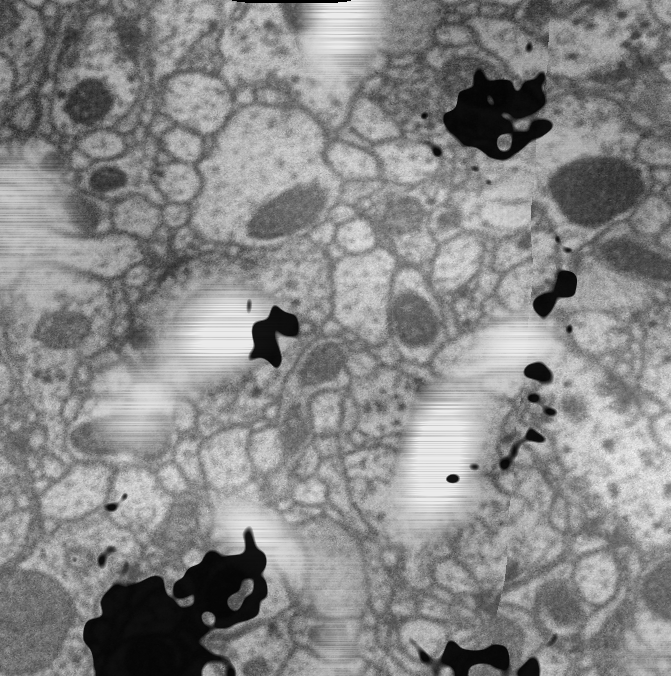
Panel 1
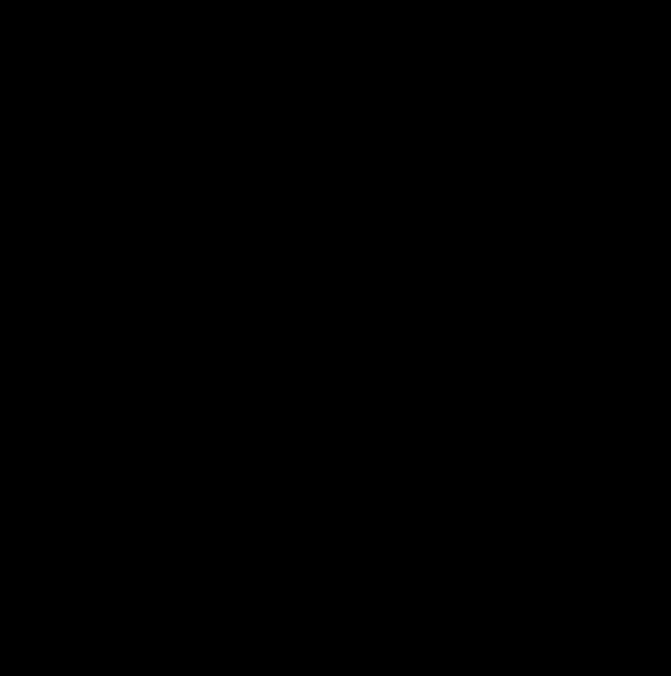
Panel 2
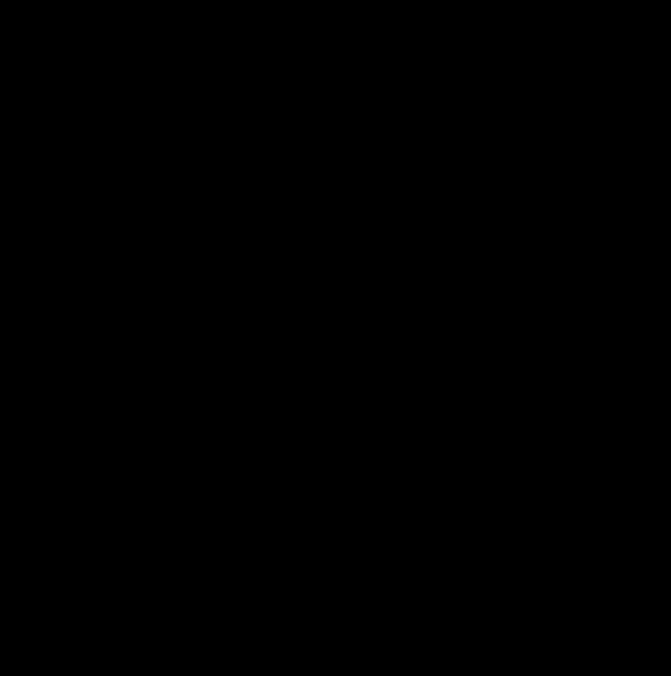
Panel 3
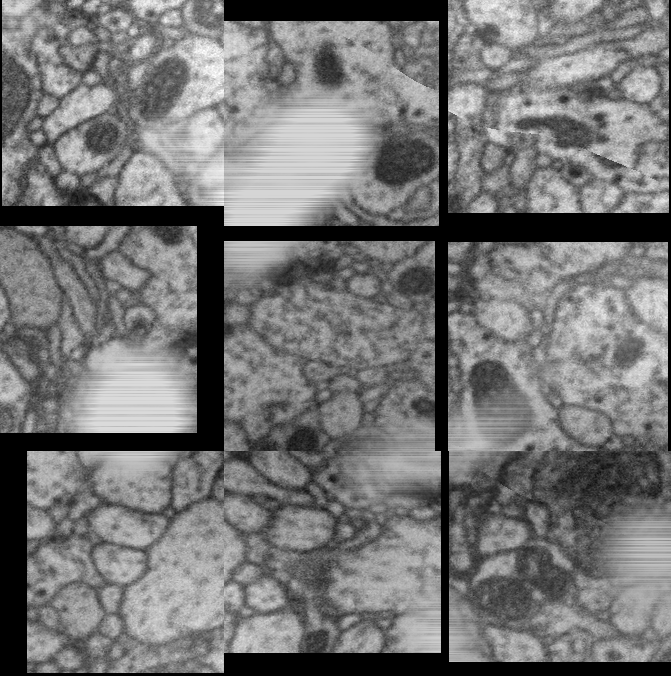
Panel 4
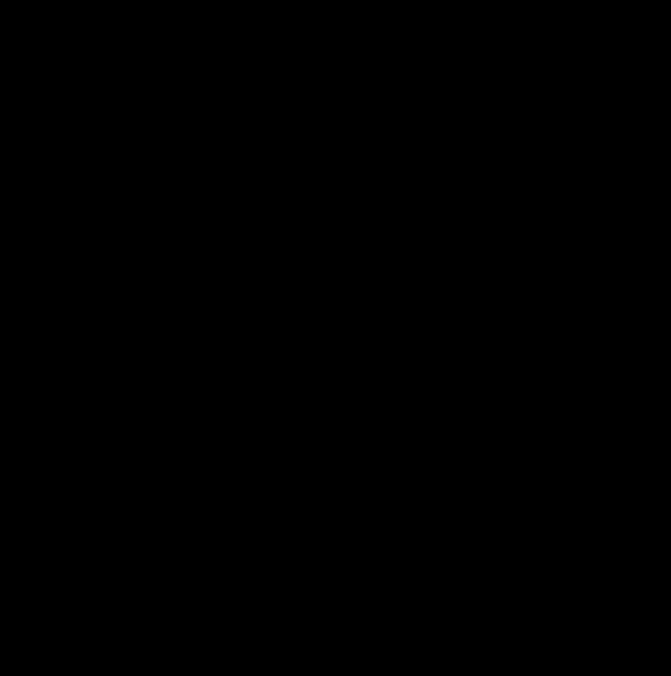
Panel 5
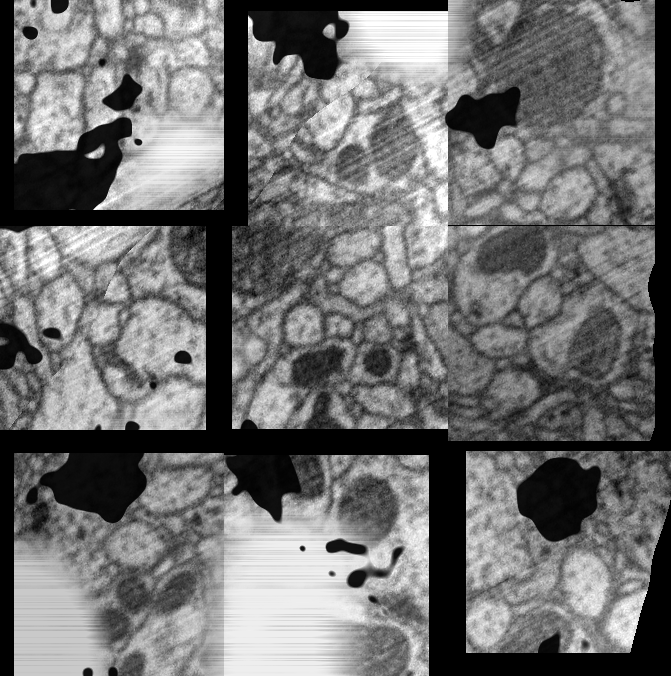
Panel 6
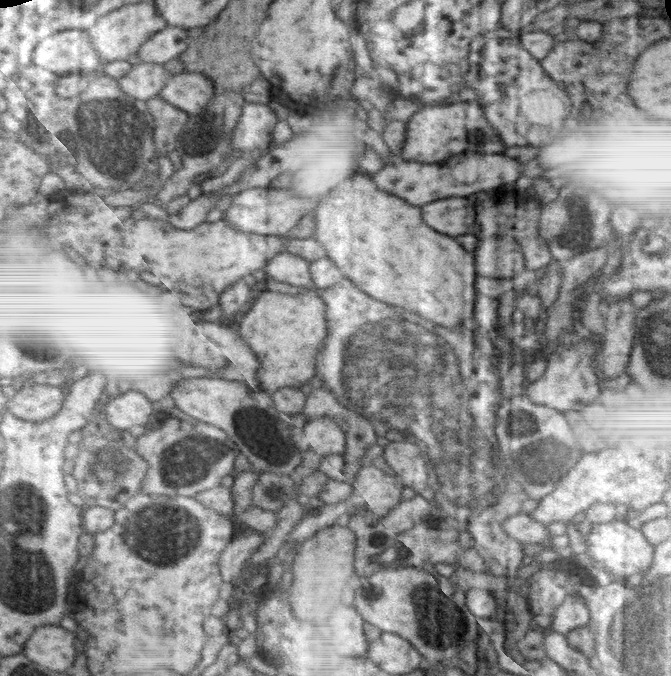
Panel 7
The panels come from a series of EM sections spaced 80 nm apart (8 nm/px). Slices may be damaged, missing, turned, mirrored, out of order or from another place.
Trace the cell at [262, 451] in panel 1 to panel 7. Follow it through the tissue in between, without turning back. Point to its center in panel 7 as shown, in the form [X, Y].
[373, 492]

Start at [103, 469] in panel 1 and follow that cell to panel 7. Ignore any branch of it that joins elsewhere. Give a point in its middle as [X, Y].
[623, 549]

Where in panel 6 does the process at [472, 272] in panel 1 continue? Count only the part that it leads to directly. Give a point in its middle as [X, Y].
[174, 409]

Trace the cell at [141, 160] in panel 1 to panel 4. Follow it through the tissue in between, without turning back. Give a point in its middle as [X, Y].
[69, 560]

